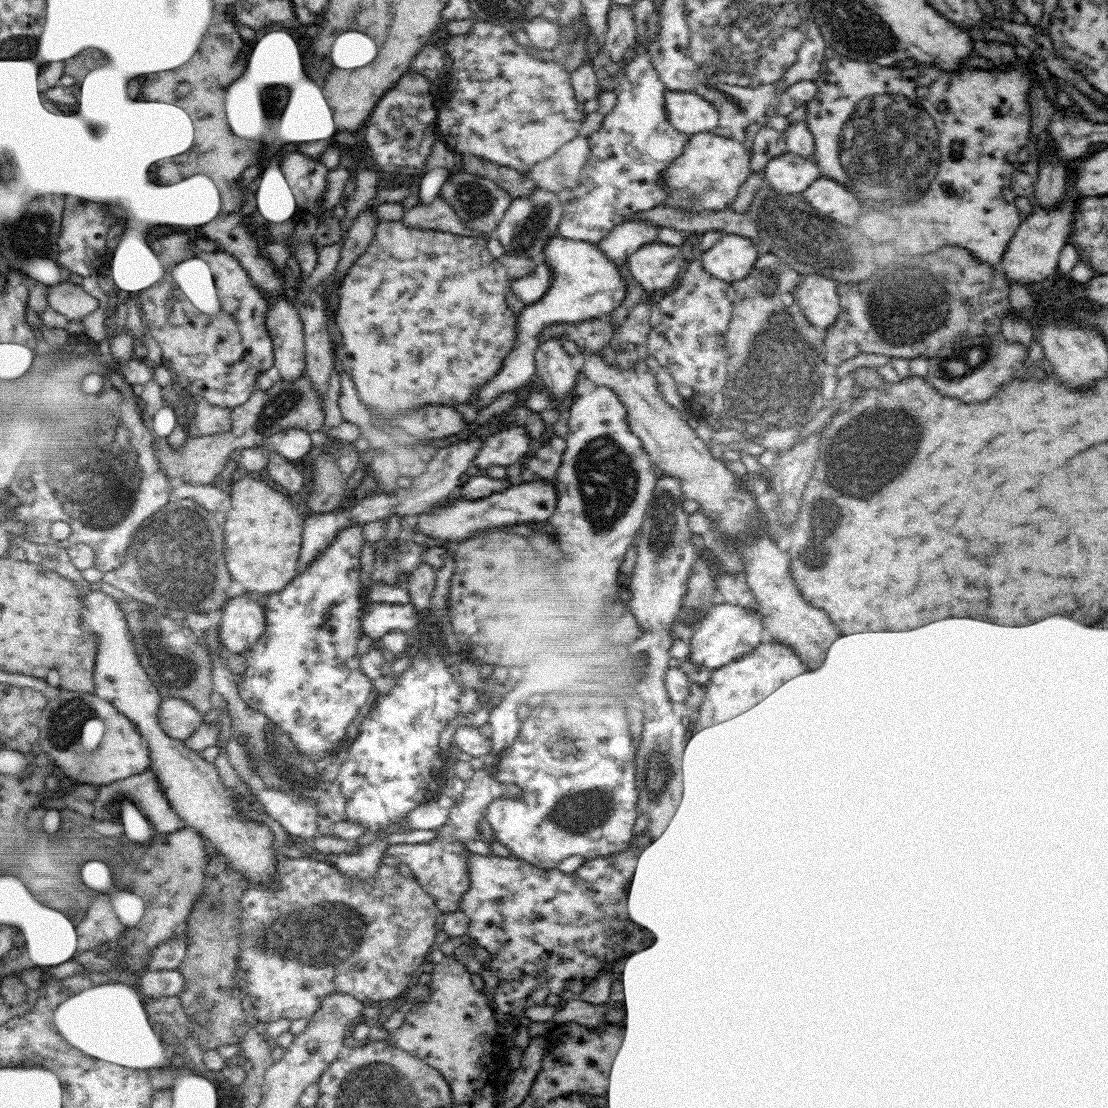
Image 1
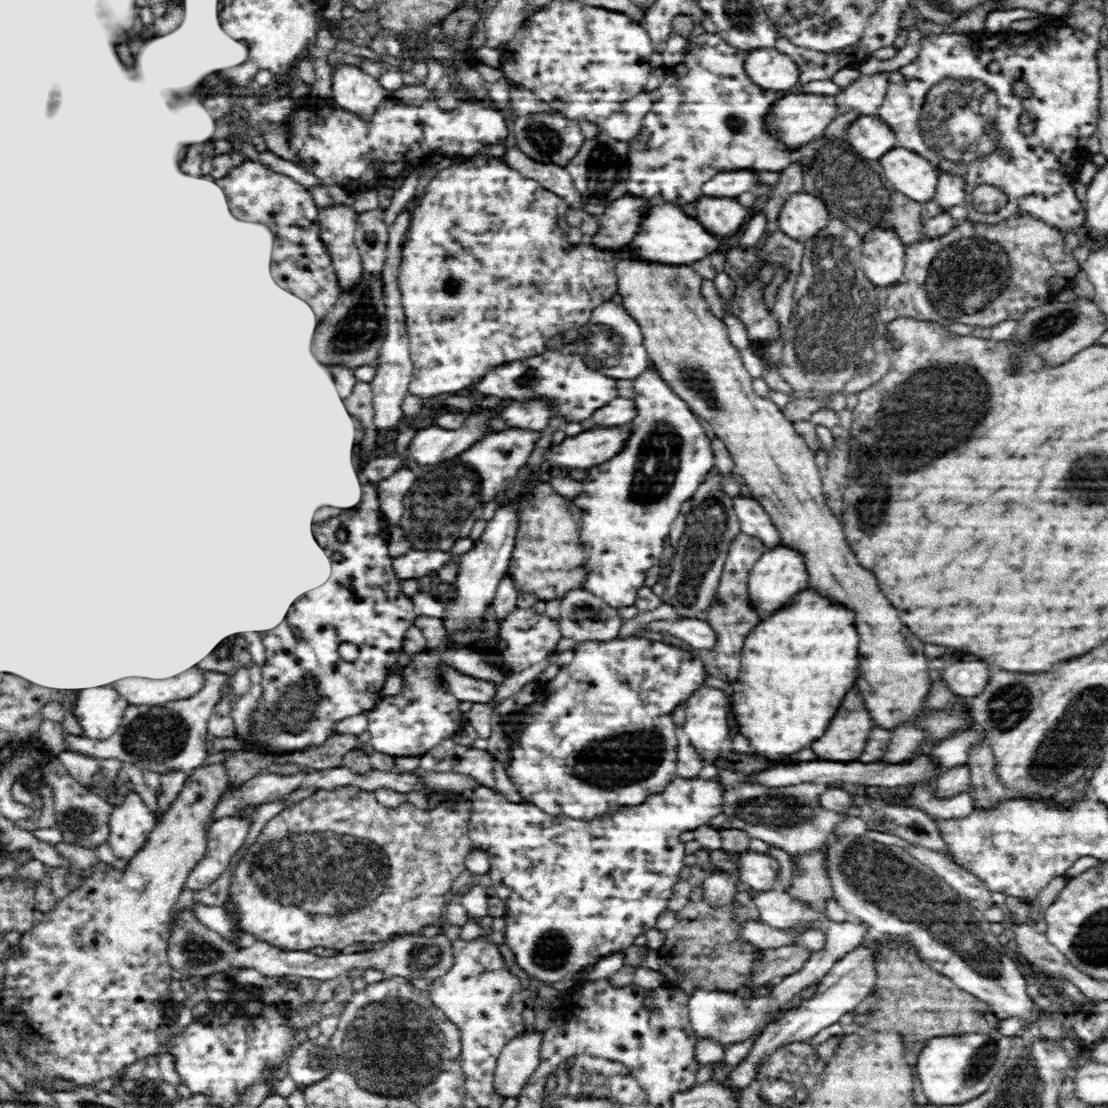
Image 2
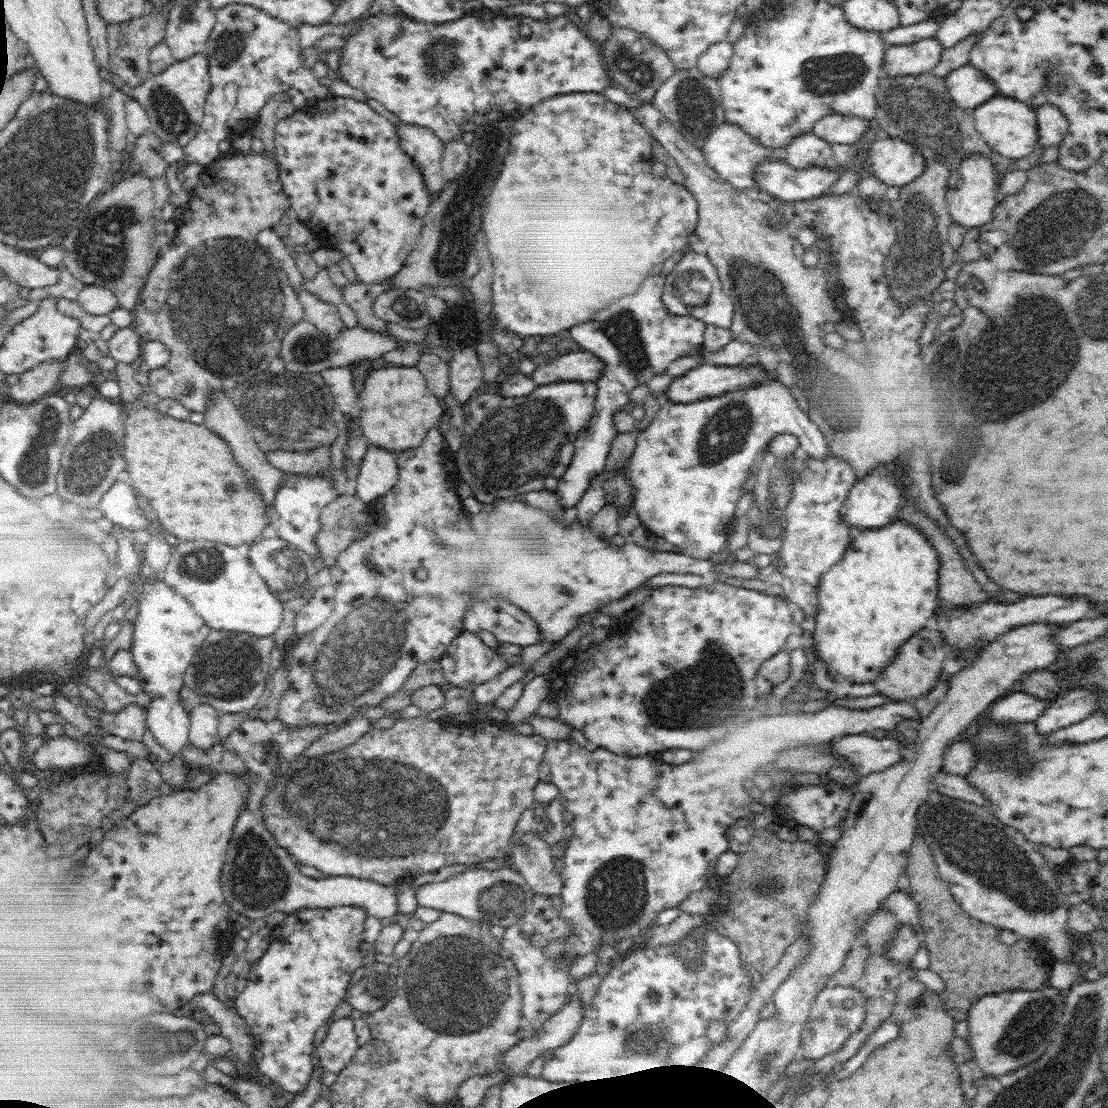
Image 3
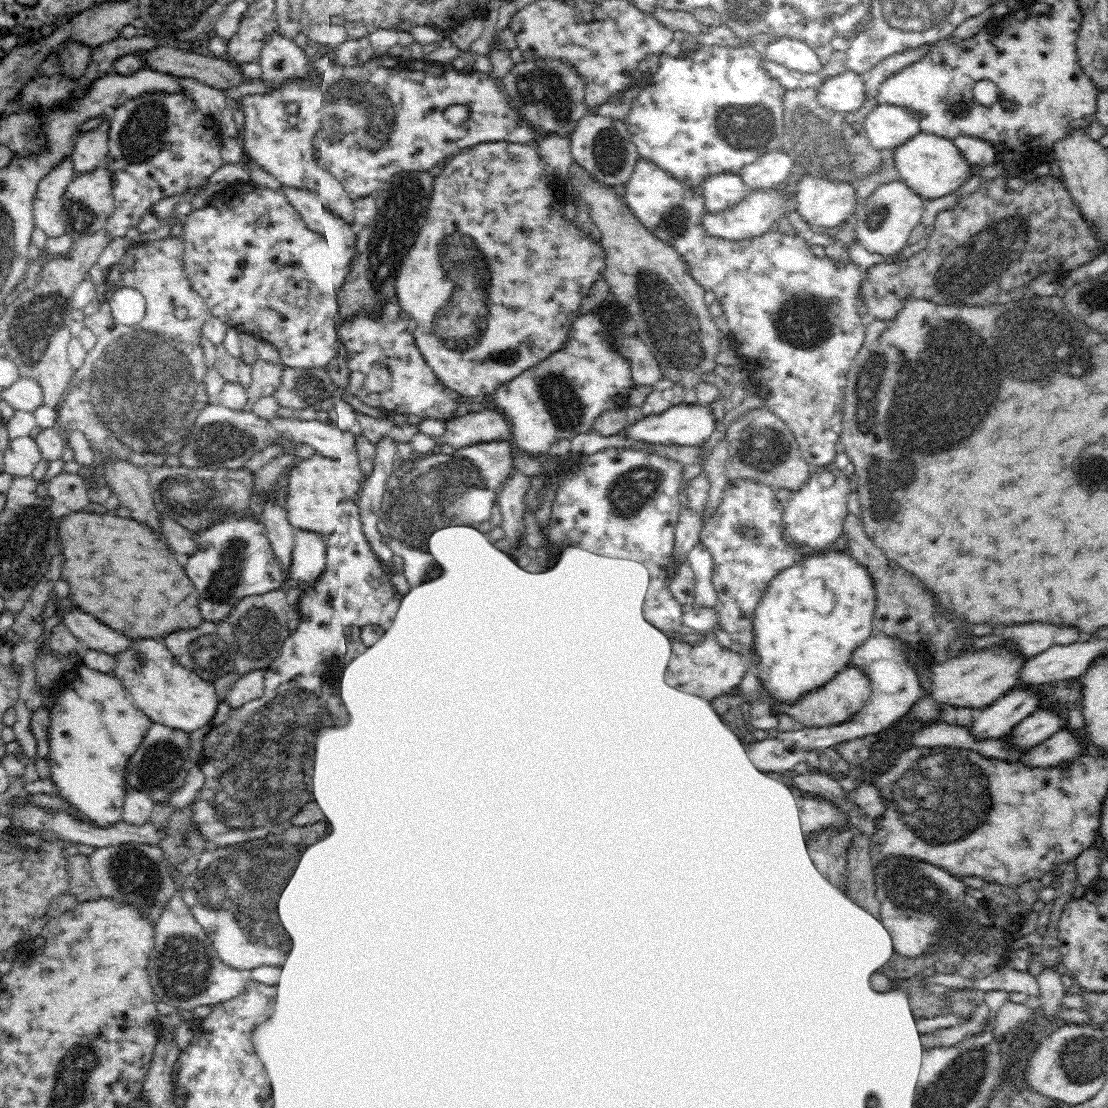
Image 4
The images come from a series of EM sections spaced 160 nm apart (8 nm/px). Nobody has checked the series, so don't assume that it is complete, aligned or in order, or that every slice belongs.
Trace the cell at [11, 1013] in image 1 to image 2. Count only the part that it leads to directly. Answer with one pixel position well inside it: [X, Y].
[9, 906]

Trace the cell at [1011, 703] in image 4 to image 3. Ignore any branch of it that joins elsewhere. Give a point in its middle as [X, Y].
[1017, 708]

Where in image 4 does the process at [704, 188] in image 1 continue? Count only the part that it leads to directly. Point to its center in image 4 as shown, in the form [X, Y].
[846, 93]

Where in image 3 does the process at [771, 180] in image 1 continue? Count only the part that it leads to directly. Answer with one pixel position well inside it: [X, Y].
[969, 88]

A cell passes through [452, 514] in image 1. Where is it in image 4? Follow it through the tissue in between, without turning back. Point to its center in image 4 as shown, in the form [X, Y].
[687, 425]

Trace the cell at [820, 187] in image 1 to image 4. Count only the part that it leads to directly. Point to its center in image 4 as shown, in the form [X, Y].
[931, 166]

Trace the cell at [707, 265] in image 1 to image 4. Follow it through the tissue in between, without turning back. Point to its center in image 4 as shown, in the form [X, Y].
[825, 204]

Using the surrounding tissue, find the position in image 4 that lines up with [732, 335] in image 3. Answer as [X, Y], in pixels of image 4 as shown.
[652, 380]

